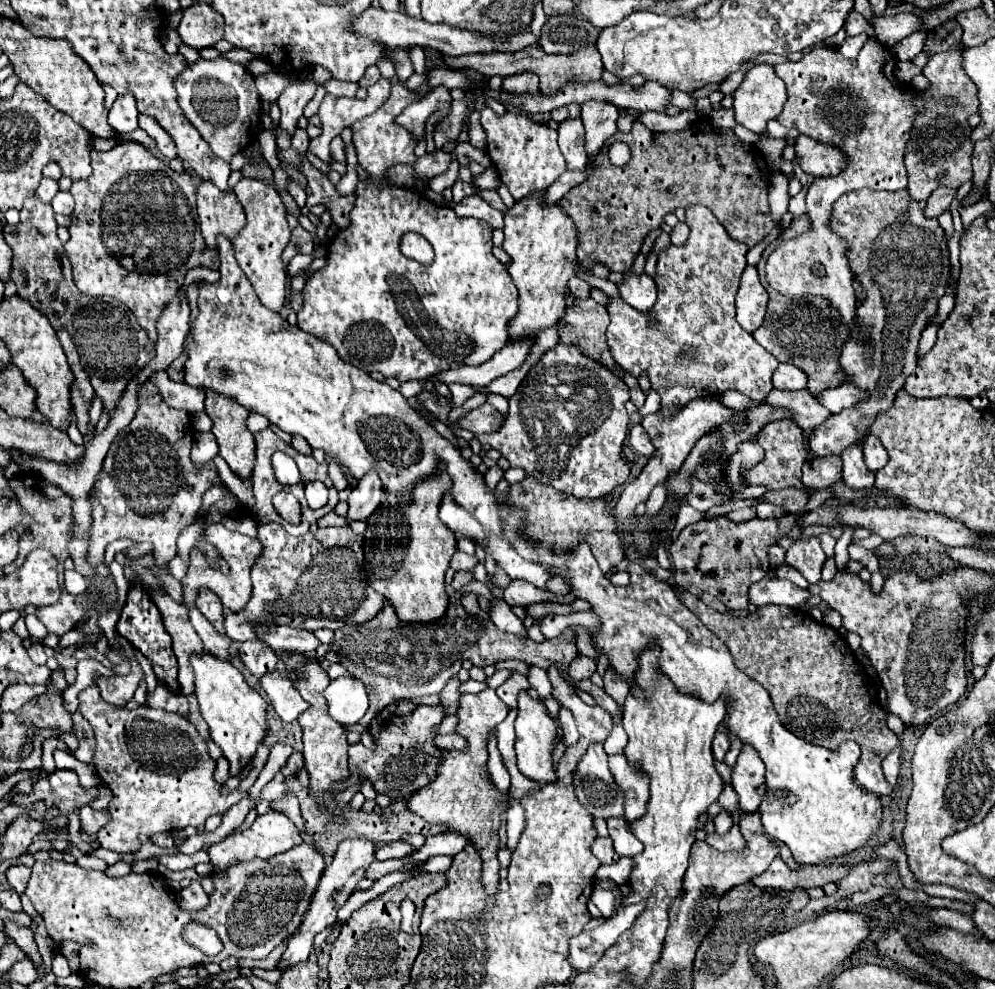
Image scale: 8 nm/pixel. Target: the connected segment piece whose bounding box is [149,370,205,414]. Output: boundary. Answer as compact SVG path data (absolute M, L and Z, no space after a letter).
M165 370L153 372L149 382L153 382L153 386L161 392L163 400L167 406L171 408L181 408L187 412L201 412L203 410L203 400L205 400L205 392L197 390L185 382L173 382Z

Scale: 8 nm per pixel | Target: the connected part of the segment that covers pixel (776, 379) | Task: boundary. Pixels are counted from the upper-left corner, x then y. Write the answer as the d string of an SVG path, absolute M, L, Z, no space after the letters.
M779 364L773 374L773 386L777 390L803 390L807 388L807 374L793 364Z

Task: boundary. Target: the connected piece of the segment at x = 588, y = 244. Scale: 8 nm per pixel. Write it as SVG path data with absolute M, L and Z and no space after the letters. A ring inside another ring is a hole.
M639 118L633 122L631 132L615 132L601 148L595 160L595 170L583 184L575 186L561 198L561 206L567 210L567 214L573 218L573 222L579 228L579 262L583 268L591 268L595 264L607 266L611 272L625 272L633 266L635 256L639 254L643 246L643 238L651 228L659 228L665 214L675 212L675 208L687 208L693 204L707 206L721 226L727 230L727 234L747 244L749 248L765 240L773 228L781 228L781 222L773 220L767 192L769 192L769 166L763 160L763 154L753 144L741 142L731 130L715 128L709 124L709 118L701 118L695 124L691 124L685 130L679 132L651 132ZM623 140L631 148L631 160L623 168L615 168L609 162L607 148L615 142Z

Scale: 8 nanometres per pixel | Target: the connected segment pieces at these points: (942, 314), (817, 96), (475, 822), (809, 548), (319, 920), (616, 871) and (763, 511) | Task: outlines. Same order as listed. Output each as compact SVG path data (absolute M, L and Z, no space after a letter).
M945 294L943 298L939 300L937 312L929 319L928 324L931 324L931 322L939 322L939 324L941 324L944 320L946 320L951 310L953 310L954 305L954 296Z
M867 38L865 46L861 48L855 60L847 60L837 48L817 48L817 50L805 52L805 56L799 62L783 62L773 66L775 74L785 82L787 94L789 94L785 108L779 114L779 124L783 124L785 128L797 128L801 134L817 142L839 148L845 154L847 164L837 176L823 176L813 180L805 198L807 214L811 218L811 228L803 234L797 234L791 240L783 240L771 252L765 268L767 282L779 294L785 294L789 298L801 298L807 294L819 294L829 298L829 302L835 308L839 308L841 318L849 328L853 328L853 318L857 308L857 300L853 292L853 272L849 266L849 244L845 238L841 238L831 230L831 208L841 194L851 190L869 187L873 190L875 188L897 191L907 188L909 176L905 168L905 150L913 130L913 122L917 114L923 112L923 94L903 88L905 84L893 72L895 66L897 66L895 56L877 38Z
M485 690L479 694L463 694L457 714L459 714L457 732L467 738L469 746L463 752L441 750L443 760L441 760L437 778L429 786L425 786L425 790L413 794L407 800L407 808L415 816L421 816L427 824L445 826L449 832L463 836L469 844L477 848L483 860L483 868L481 868L483 890L489 898L493 898L499 892L499 886L497 886L499 884L497 828L501 820L499 818L501 808L503 804L507 804L507 796L503 796L493 784L487 782L487 776L485 776L487 738L489 738L489 730L495 728L501 720L505 720L505 716L509 714L509 708L493 690Z
M809 538L807 542L797 540L787 550L787 564L797 568L809 584L817 582L821 578L821 566L823 566L823 550L819 546L817 538Z
M355 836L355 838L347 838L343 840L339 846L337 846L337 852L333 856L333 862L331 866L327 866L321 874L321 884L317 886L313 898L311 898L311 904L309 904L309 910L305 914L305 920L303 924L299 926L297 934L293 934L293 938L287 940L287 948L281 956L281 960L277 962L279 970L285 972L289 968L293 968L295 964L299 962L305 962L309 958L309 954L313 952L313 938L327 930L329 926L333 926L337 922L337 910L349 900L349 896L355 892L357 888L357 882L365 878L365 872L369 868L369 864L373 862L373 854L375 854L375 846L369 838L363 838L363 836Z
M619 858L619 862L609 864L609 866L601 866L597 870L597 880L613 880L617 884L625 884L625 878L629 878L629 866L633 866L631 858Z
M769 502L757 504L757 516L759 516L759 518L779 518L779 516L783 516L785 512L787 512L785 508L773 506L773 504L769 504Z

